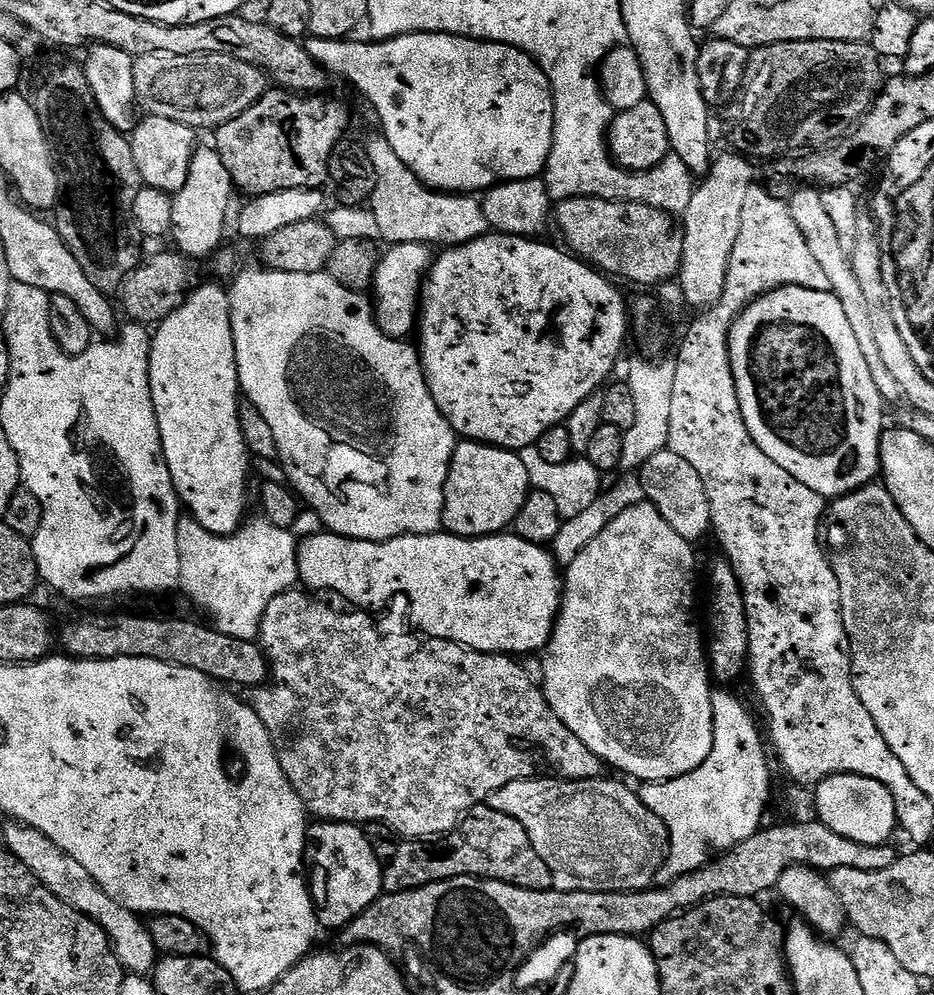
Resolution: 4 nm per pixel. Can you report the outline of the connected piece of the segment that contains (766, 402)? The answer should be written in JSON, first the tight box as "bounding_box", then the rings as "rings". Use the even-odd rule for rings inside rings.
{"bounding_box":[728,286,886,498],"rings":[[[786,286],[759,296],[732,324],[728,349],[740,413],[750,438],[766,458],[778,462],[786,474],[825,498],[845,496],[880,476],[880,435],[886,427],[886,401],[878,394],[874,378],[870,378],[870,366],[862,358],[850,318],[846,318],[842,302],[832,291]]]}

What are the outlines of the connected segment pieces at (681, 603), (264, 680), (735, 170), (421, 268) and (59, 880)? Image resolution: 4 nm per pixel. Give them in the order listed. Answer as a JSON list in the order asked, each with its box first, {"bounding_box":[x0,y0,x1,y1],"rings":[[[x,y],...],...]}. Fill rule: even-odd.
[{"bounding_box":[542,503,714,782],"rings":[[[650,503],[630,506],[630,510],[618,514],[572,564],[567,565],[563,573],[564,601],[560,604],[560,616],[552,631],[552,637],[546,649],[544,662],[544,679],[542,687],[548,705],[562,718],[569,730],[578,734],[586,746],[598,758],[603,760],[609,769],[617,768],[628,776],[633,776],[636,782],[659,782],[673,780],[682,774],[690,774],[690,770],[698,770],[702,762],[710,754],[714,746],[714,714],[712,713],[712,694],[714,680],[710,675],[710,660],[706,655],[706,636],[700,633],[700,624],[696,621],[696,552],[693,545],[658,510]]]},{"bounding_box":[58,616,269,690],"rings":[[[84,616],[80,621],[70,621],[61,632],[59,629],[58,644],[77,660],[154,658],[198,670],[224,686],[241,684],[251,690],[269,683],[268,659],[259,643],[227,636],[204,624],[196,620],[159,620],[156,616]]]},{"bounding_box":[678,150,758,310],"rings":[[[732,150],[725,156],[717,155],[707,176],[695,185],[690,206],[682,213],[684,249],[678,283],[687,307],[707,310],[722,296],[730,254],[734,254],[734,242],[738,242],[738,230],[742,226],[746,194],[750,194],[758,180],[758,172],[752,169],[752,164],[749,157]]]},{"bounding_box":[374,242,434,340],"rings":[[[406,242],[394,244],[380,257],[374,281],[374,311],[376,324],[395,340],[408,340],[417,331],[420,314],[420,298],[429,268],[432,266],[434,252],[429,245]]]},{"bounding_box":[2,822,158,978],"rings":[[[8,822],[4,828],[2,842],[9,852],[16,855],[18,862],[22,862],[22,866],[26,866],[26,870],[30,870],[34,877],[38,878],[46,890],[57,895],[74,911],[80,911],[82,915],[88,916],[105,931],[112,954],[120,960],[125,973],[144,978],[155,969],[158,953],[154,938],[148,933],[148,924],[137,913],[126,910],[126,906],[114,902],[114,898],[110,898],[110,894],[106,894],[106,890],[102,890],[102,886],[98,886],[94,878],[90,878],[90,873],[75,858],[70,858],[70,854],[54,846],[54,842],[46,838],[46,834],[19,822]]]}]

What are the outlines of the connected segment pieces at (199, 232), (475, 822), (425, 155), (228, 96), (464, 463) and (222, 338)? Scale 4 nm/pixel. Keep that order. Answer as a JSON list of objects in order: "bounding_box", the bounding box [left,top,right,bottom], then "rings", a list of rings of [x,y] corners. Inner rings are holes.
[{"bounding_box":[170,147,234,262],"rings":[[[197,147],[190,162],[186,186],[182,186],[182,190],[172,196],[174,222],[170,236],[172,240],[176,239],[175,247],[183,255],[199,262],[203,256],[210,255],[212,251],[215,253],[221,247],[219,244],[224,240],[224,227],[228,224],[228,207],[232,204],[232,192],[234,193],[234,185],[230,170],[226,170],[226,162],[222,162],[215,147]]]},{"bounding_box":[371,806,552,893],"rings":[[[487,806],[473,808],[455,832],[431,842],[424,838],[401,838],[383,826],[375,832],[371,837],[372,848],[380,863],[385,893],[409,892],[412,888],[463,876],[497,880],[526,890],[552,888],[550,866],[534,850],[534,842],[530,842],[530,834],[526,834],[522,822]]]},{"bounding_box":[306,32,554,194],"rings":[[[412,32],[408,36],[395,36],[393,40],[377,40],[363,44],[357,38],[342,40],[307,41],[306,47],[317,64],[323,66],[333,77],[345,76],[350,83],[372,103],[376,116],[380,119],[382,134],[394,146],[394,154],[414,170],[414,174],[425,184],[438,192],[465,194],[477,192],[483,194],[496,184],[505,184],[511,180],[530,180],[539,177],[548,164],[552,153],[552,139],[554,138],[554,98],[552,87],[546,74],[522,50],[511,48],[505,44],[492,44],[489,40],[471,40],[468,36],[451,36],[445,32]]]},{"bounding_box":[134,54,270,130],"rings":[[[146,54],[134,59],[134,88],[147,115],[170,118],[194,130],[215,130],[250,110],[269,91],[270,81],[262,69],[226,54]]]},{"bounding_box":[443,440,529,536],"rings":[[[464,440],[457,443],[446,478],[443,527],[454,536],[499,536],[507,533],[515,525],[529,491],[526,467],[522,464],[519,451]]]},{"bounding_box":[150,284,250,536],"rings":[[[216,284],[193,287],[184,304],[155,325],[150,350],[150,394],[158,418],[166,466],[170,466],[170,478],[181,505],[187,515],[193,516],[210,534],[233,536],[246,520],[250,453],[246,438],[242,438],[242,393],[234,350],[232,311],[225,289]]]}]

